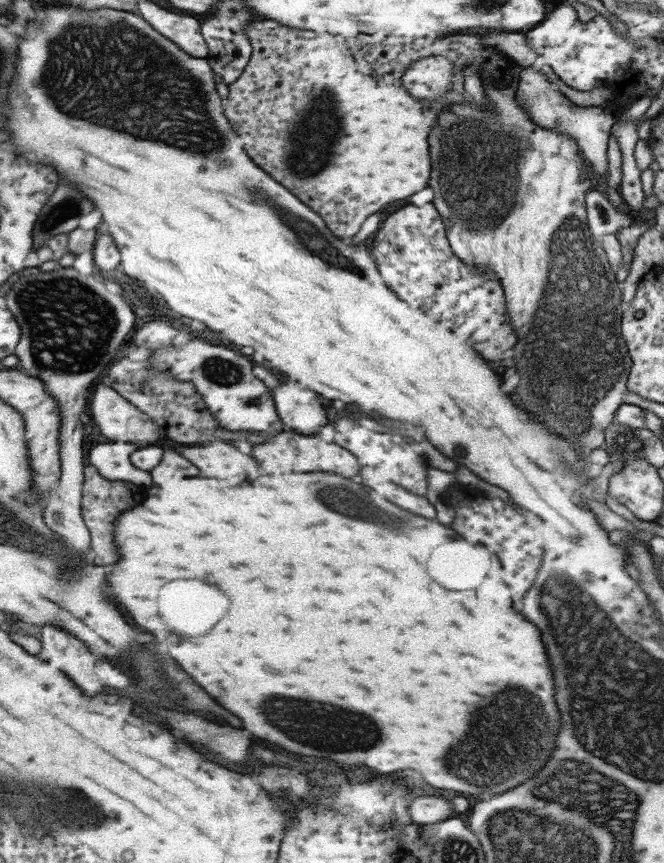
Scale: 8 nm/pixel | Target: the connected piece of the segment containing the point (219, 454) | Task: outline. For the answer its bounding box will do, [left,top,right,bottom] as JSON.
[181,442,255,478]

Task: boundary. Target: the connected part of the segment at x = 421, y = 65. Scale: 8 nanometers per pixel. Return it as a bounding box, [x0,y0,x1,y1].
[403,56,452,100]

